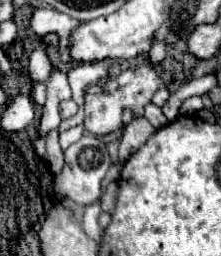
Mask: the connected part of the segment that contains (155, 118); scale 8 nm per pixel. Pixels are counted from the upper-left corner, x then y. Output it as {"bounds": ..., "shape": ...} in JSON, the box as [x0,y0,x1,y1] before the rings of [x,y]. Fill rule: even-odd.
{"bounds":[143,103,169,129],"shape":[[[149,103],[149,105],[145,105],[145,113],[143,113],[145,117],[147,117],[147,121],[155,127],[155,129],[161,129],[163,125],[167,125],[169,121],[165,119],[165,115],[163,115],[163,111],[157,107],[157,105],[153,105],[153,103]]]}

